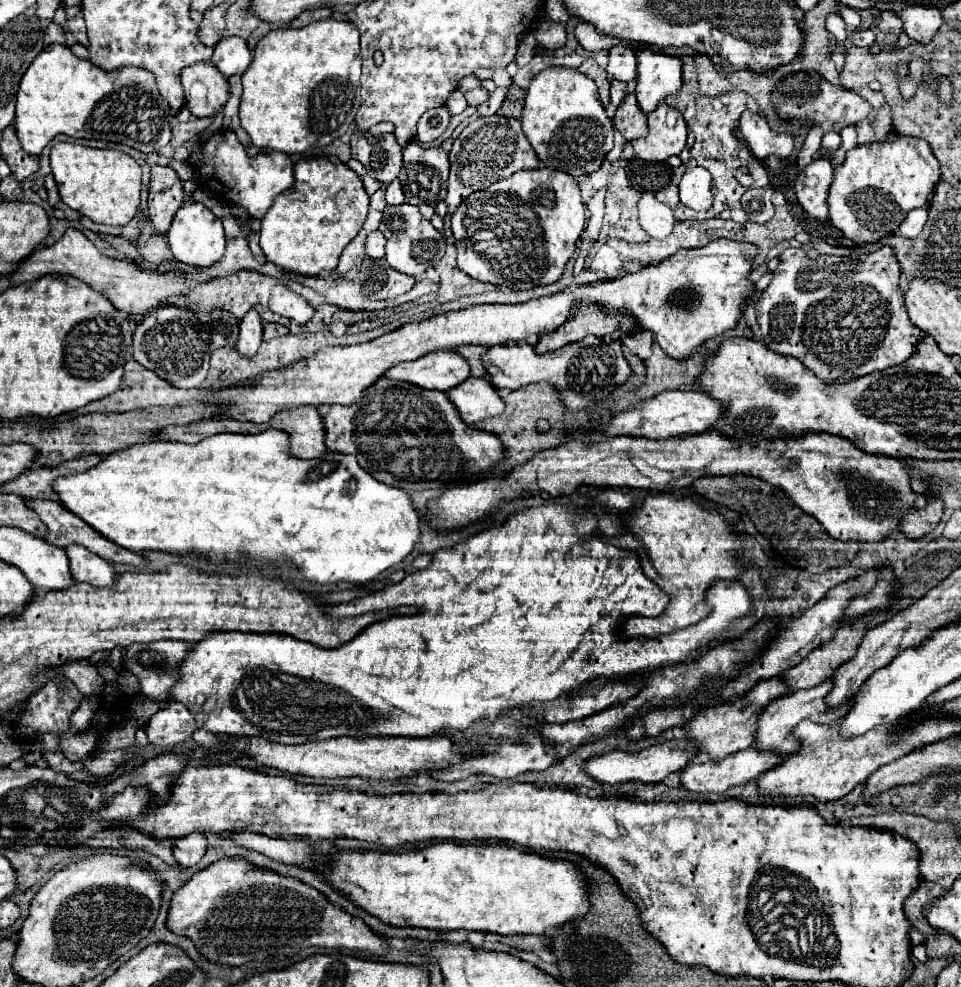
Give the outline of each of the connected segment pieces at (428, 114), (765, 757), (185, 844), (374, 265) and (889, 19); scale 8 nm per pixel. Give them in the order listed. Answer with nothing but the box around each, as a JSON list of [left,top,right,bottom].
[[417,107,451,143],[681,747,785,793],[173,832,208,868],[361,259,415,299],[877,11,903,35]]

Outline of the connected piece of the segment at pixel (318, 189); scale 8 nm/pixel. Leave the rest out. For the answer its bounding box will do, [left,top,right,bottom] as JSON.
[259,157,369,277]

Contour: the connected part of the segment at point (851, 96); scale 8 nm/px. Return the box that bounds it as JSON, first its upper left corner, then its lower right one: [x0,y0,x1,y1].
[773,73,871,133]

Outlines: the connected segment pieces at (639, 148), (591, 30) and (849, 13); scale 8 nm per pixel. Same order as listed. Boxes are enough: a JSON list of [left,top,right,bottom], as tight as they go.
[[631,103,687,161],[575,23,641,51],[841,7,860,31]]

